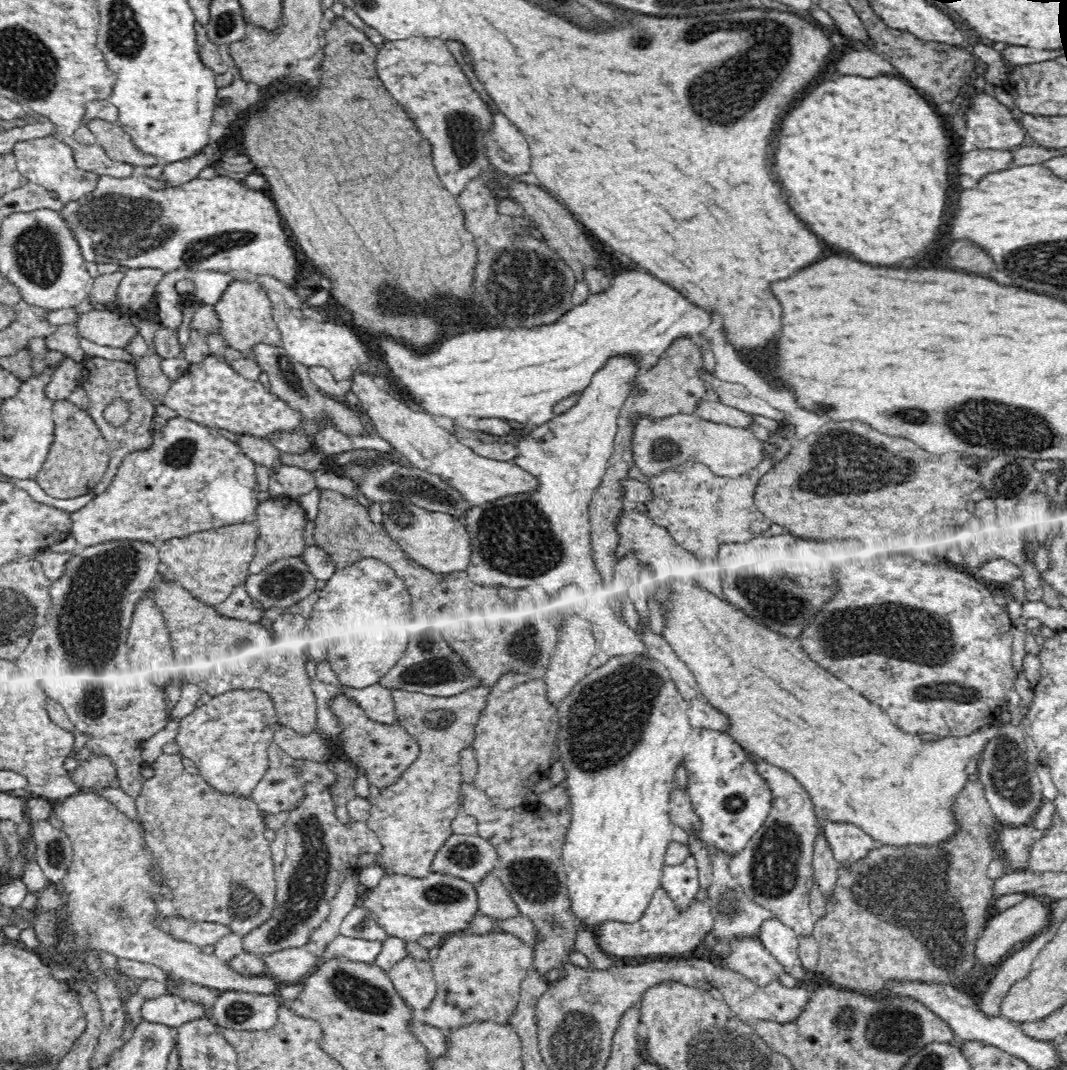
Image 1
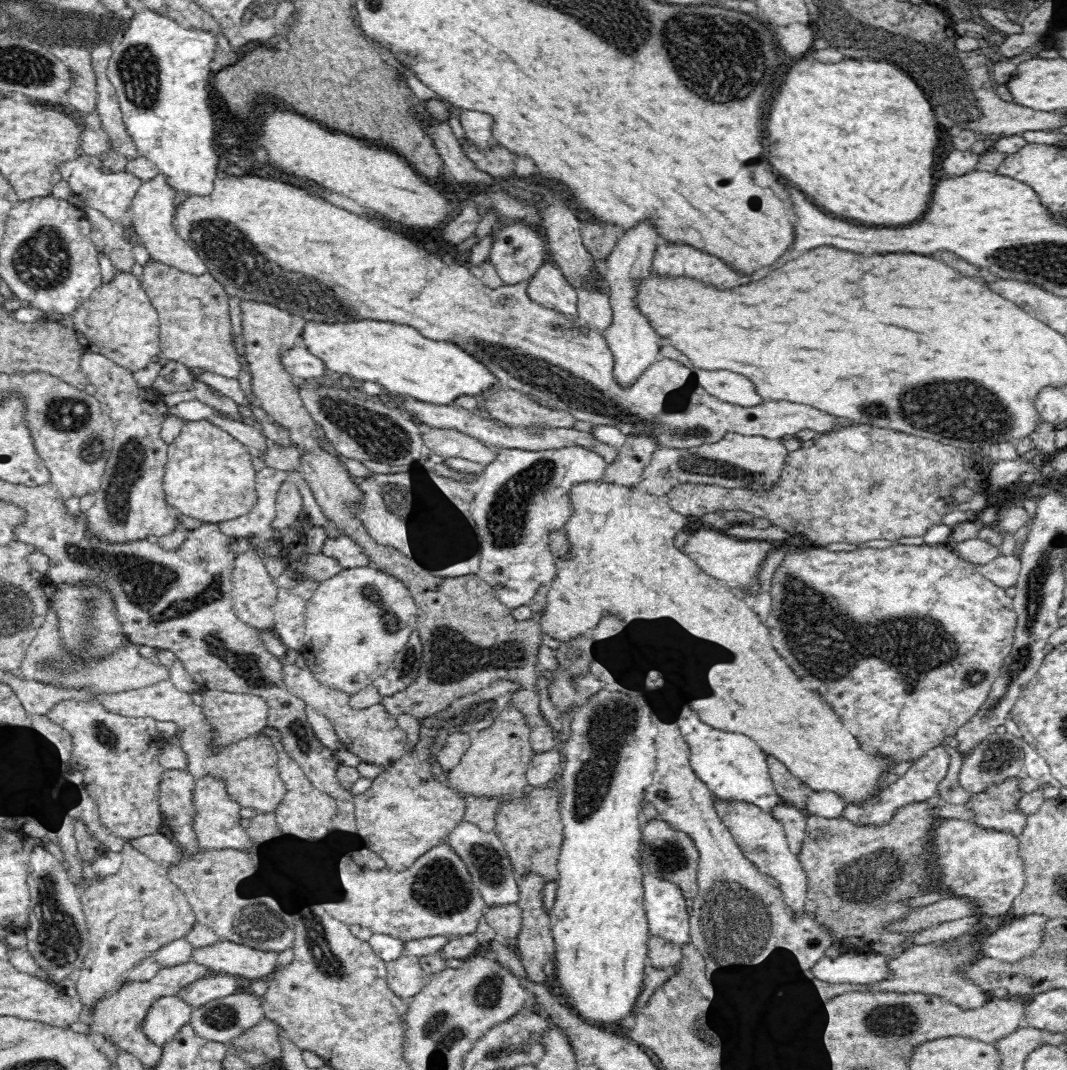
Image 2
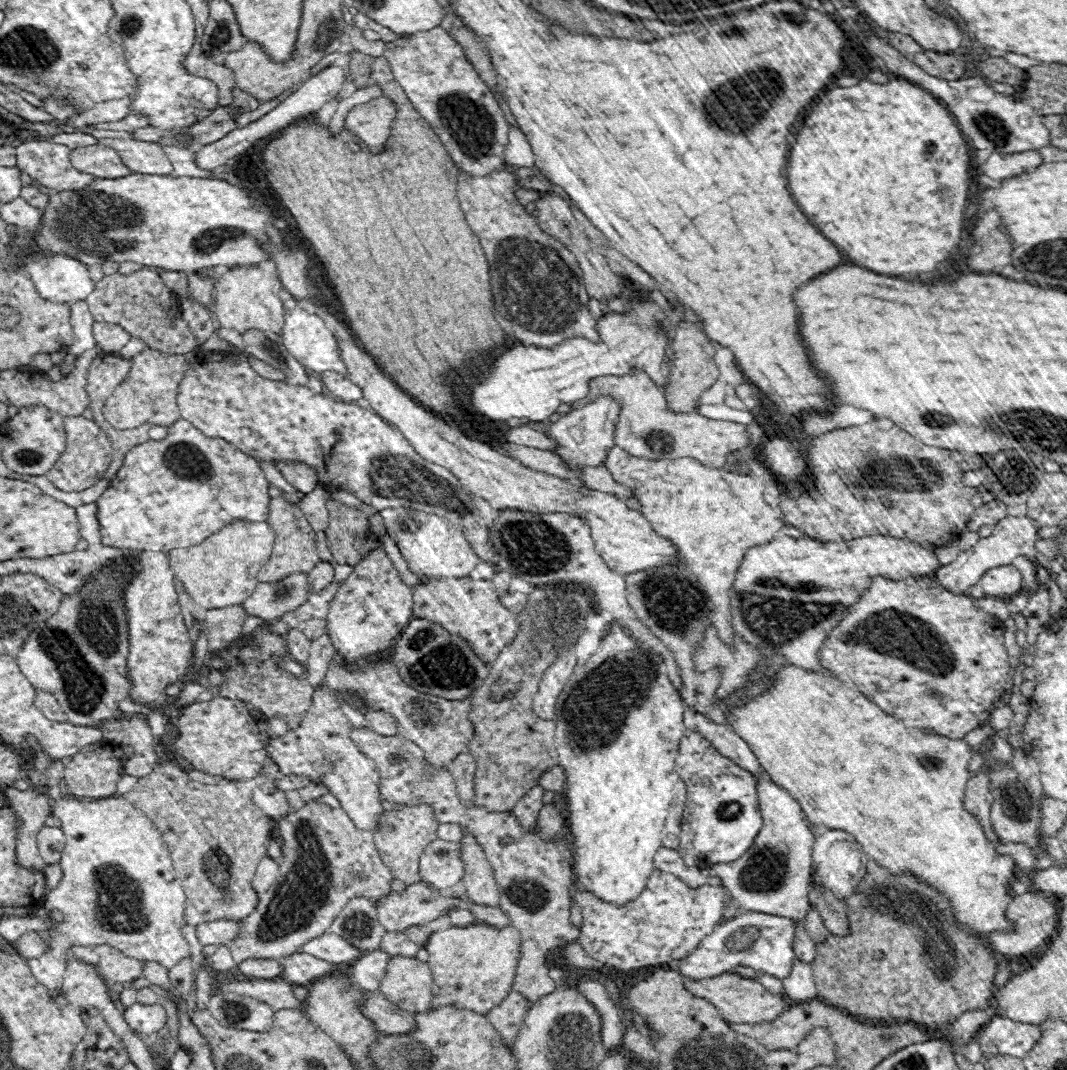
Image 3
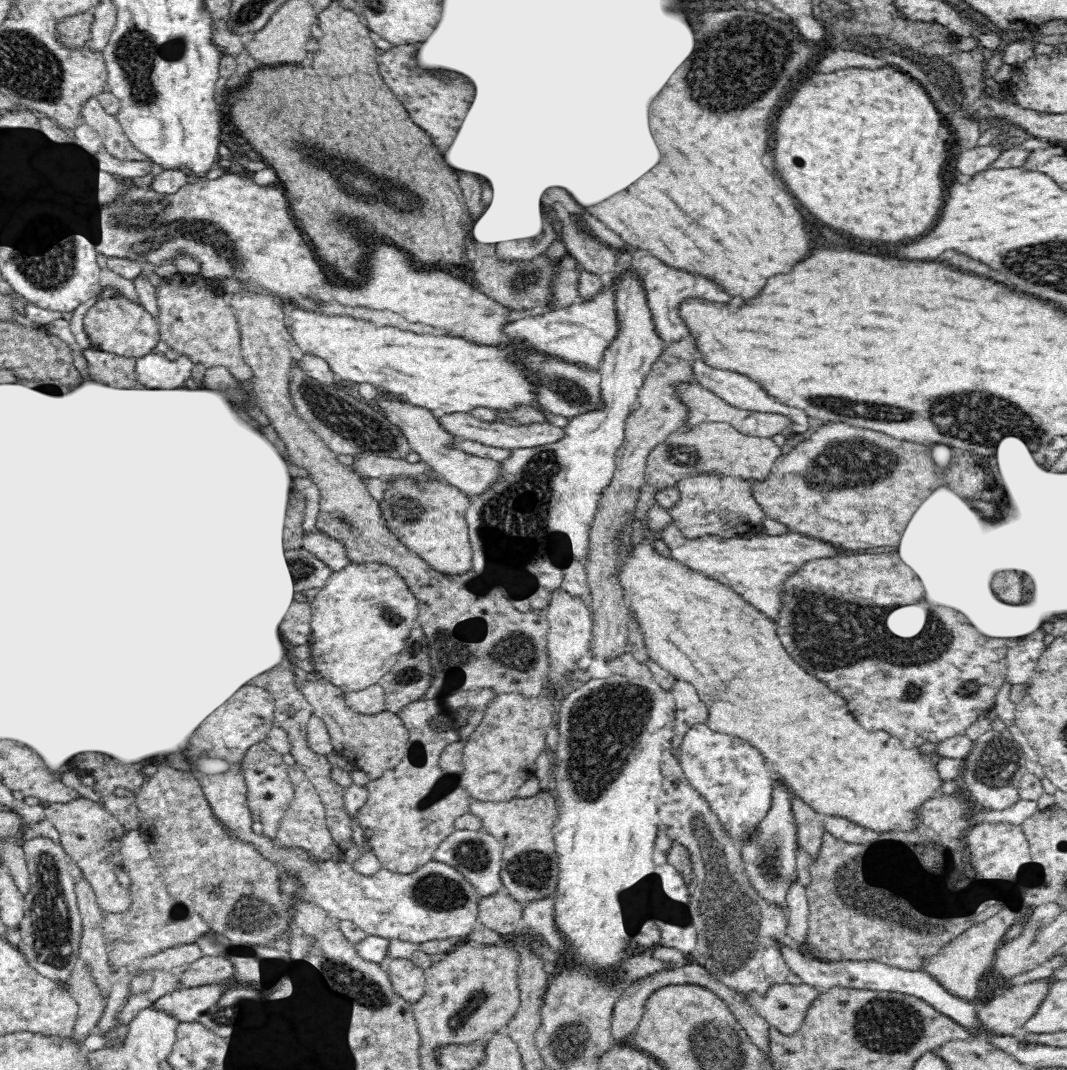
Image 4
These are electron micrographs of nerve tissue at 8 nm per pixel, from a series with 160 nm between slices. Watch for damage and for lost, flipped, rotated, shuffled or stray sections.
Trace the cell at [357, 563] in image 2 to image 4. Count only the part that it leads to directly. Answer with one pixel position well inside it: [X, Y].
[329, 550]

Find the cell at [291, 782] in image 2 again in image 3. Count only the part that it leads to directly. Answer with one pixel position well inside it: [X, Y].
[326, 861]

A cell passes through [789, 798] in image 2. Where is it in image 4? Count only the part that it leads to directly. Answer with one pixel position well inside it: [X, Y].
[809, 823]

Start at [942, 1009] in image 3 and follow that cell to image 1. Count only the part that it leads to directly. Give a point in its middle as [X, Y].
[910, 913]

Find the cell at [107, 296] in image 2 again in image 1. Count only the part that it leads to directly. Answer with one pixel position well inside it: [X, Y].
[113, 329]

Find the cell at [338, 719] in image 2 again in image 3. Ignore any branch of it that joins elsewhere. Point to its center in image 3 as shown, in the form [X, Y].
[534, 875]

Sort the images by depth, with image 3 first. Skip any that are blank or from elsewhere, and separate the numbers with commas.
3, 1, 4, 2

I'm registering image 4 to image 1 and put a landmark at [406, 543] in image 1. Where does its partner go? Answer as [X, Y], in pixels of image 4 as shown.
[413, 542]

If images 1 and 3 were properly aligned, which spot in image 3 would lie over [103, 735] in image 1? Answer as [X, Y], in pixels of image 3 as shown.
[96, 736]

